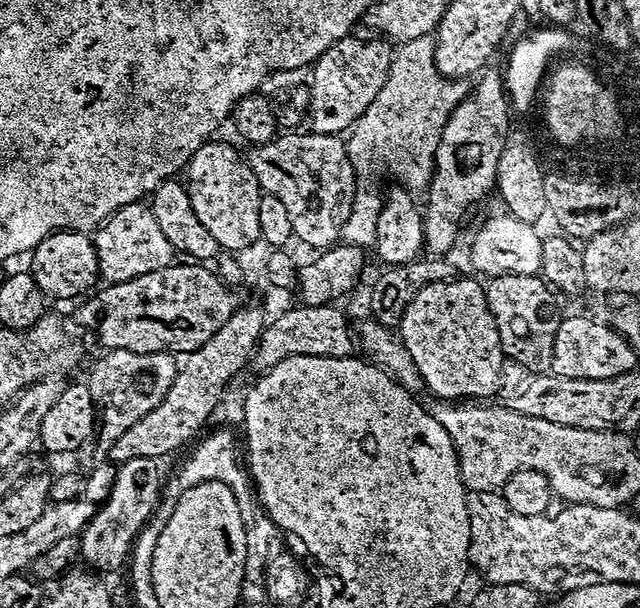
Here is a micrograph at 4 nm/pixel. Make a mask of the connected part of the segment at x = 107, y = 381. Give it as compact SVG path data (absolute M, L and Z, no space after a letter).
M108 349L104 356L92 367L86 376L91 397L96 406L98 420L90 442L79 452L78 458L84 469L91 469L107 456L114 441L122 437L130 426L150 413L163 401L174 383L178 368L178 359L170 351L151 351L134 353L130 349Z

